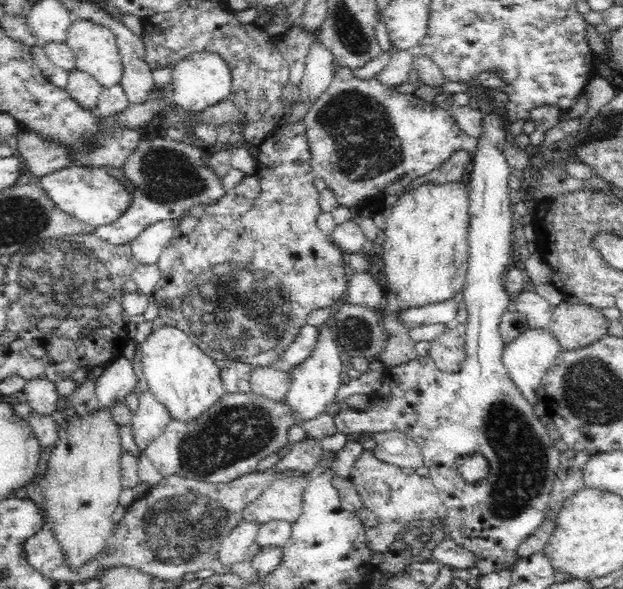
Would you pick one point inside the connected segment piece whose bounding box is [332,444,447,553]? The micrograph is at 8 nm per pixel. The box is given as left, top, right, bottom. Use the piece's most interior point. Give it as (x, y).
(397, 496)

